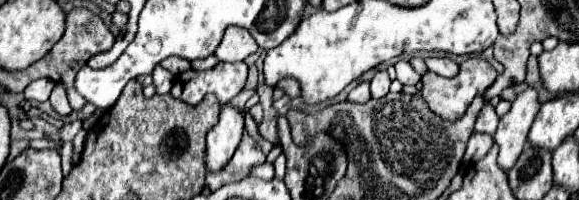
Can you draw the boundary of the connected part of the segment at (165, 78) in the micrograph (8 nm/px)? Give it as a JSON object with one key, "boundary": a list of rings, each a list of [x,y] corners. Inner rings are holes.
{"boundary":[[[157,65],[153,69],[153,83],[157,85],[157,93],[169,93],[173,85],[173,75],[169,75],[167,69],[161,69],[161,65]]]}

